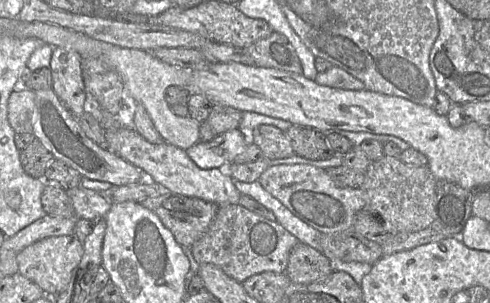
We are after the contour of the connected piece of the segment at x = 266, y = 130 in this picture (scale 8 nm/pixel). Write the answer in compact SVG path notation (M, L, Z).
M260 125L252 131L252 141L270 160L295 155L286 133L272 125Z

